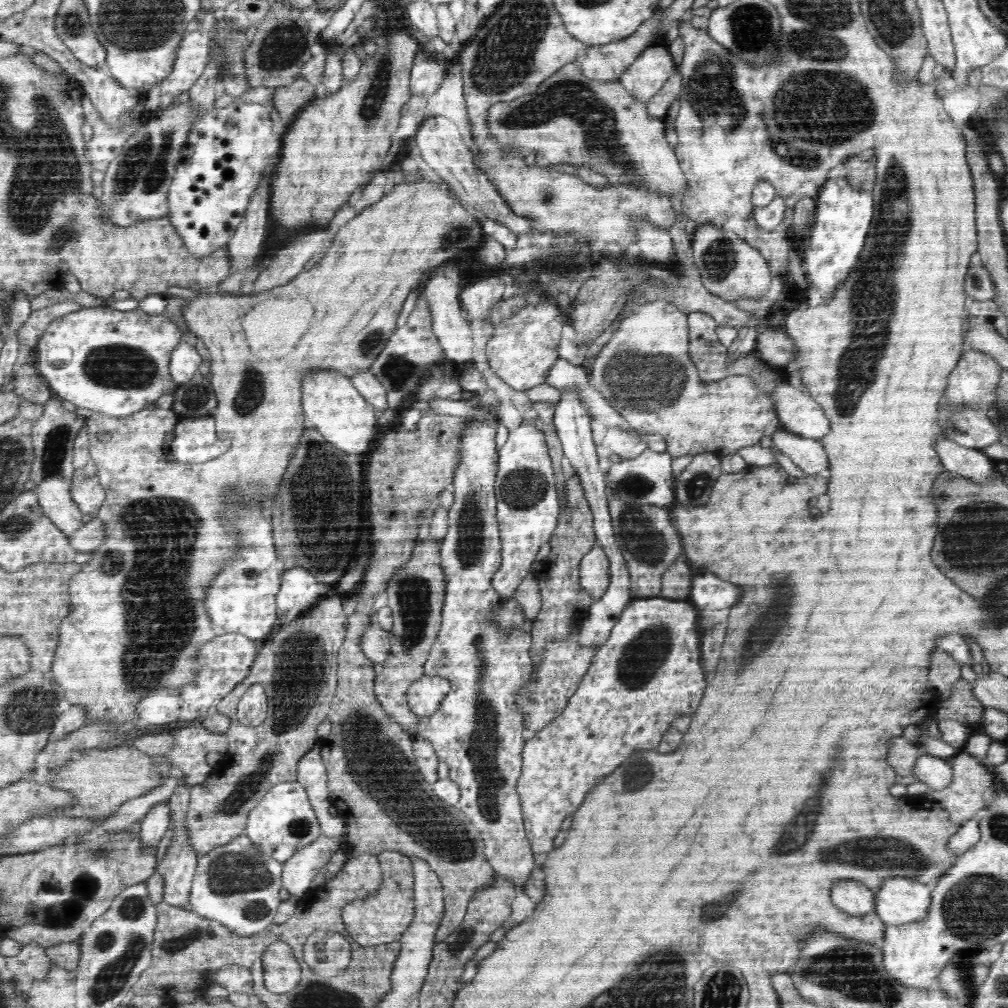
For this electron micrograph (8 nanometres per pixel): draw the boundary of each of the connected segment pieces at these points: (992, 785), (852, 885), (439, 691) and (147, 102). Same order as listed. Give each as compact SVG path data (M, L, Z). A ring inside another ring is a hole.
M960 751L959 754L950 758L952 767L952 782L940 790L929 790L926 794L929 802L936 802L944 810L949 812L949 819L959 825L971 819L974 814L985 808L990 798L995 795L998 785L995 782L995 775L991 769L972 756L970 753Z
M857 881L836 882L831 890L832 903L840 910L854 917L875 913L876 894L864 884Z
M424 675L412 682L406 692L406 699L412 712L419 717L434 714L446 694L450 692L450 681L436 675Z
M200 11L196 14L196 18L199 21L199 27L192 33L186 32L181 41L180 50L177 51L177 57L172 68L172 72L162 80L158 82L154 88L150 88L143 97L144 108L147 108L150 112L155 113L158 110L168 108L173 102L176 96L180 96L182 92L190 90L200 76L204 72L204 68L208 66L210 44L215 36L213 28L217 23L219 14L216 12L212 13L201 13Z

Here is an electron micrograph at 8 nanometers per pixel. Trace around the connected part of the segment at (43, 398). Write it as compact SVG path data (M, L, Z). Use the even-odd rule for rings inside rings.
M33 362L23 364L12 378L14 395L20 400L44 405L55 398L48 381L40 374Z

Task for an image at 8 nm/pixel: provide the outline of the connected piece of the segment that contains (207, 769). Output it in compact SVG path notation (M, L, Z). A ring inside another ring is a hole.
M202 724L176 729L172 739L174 746L166 756L182 770L188 785L201 784L211 774L212 768L206 763L210 752L226 752L229 747L226 734L214 733Z

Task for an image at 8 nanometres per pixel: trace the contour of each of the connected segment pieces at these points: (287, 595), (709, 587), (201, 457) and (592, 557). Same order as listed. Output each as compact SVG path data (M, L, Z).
M296 568L296 570L288 570L282 576L282 586L278 592L278 612L292 612L298 610L298 614L308 612L302 608L312 608L322 594L329 593L326 586L322 588L312 574L308 574L305 568Z
M716 574L694 576L688 600L698 610L730 608L740 598L740 588L720 580Z
M186 418L176 424L172 454L178 462L206 462L220 456L230 446L228 440L218 440L212 418Z
M595 545L580 562L579 579L586 594L590 594L593 598L593 602L600 600L608 590L610 584L608 566L610 561L607 559L605 550L599 545Z

